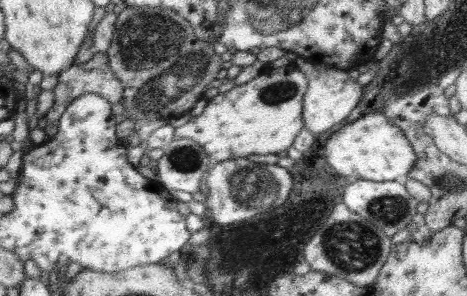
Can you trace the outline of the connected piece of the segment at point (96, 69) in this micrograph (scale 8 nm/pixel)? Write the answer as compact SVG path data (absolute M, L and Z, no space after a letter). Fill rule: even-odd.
M98 51L89 61L85 63L73 63L68 69L64 69L58 75L58 84L52 90L54 92L54 105L44 116L48 119L48 125L44 128L44 132L48 138L53 138L58 133L59 119L65 112L68 104L82 94L98 94L106 98L110 102L111 108L114 108L116 116L122 116L122 120L126 120L126 114L123 104L124 86L120 80L117 80L108 64L108 55L106 52Z

